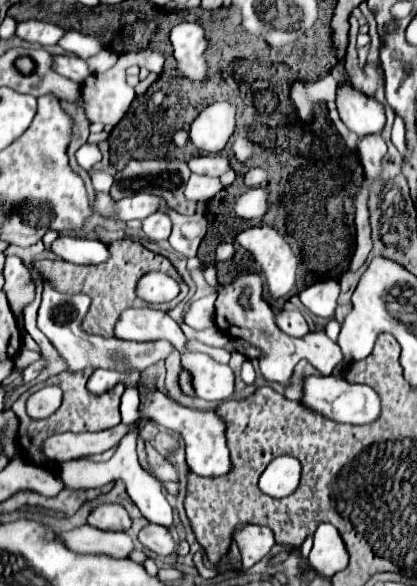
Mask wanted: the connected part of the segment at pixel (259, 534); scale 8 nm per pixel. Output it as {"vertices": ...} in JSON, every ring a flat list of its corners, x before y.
{"vertices":[[251,523,241,525,241,529,235,533,235,543,243,557,243,569,255,565,261,557,269,553,271,545,275,545,273,531,269,527,251,525]]}

